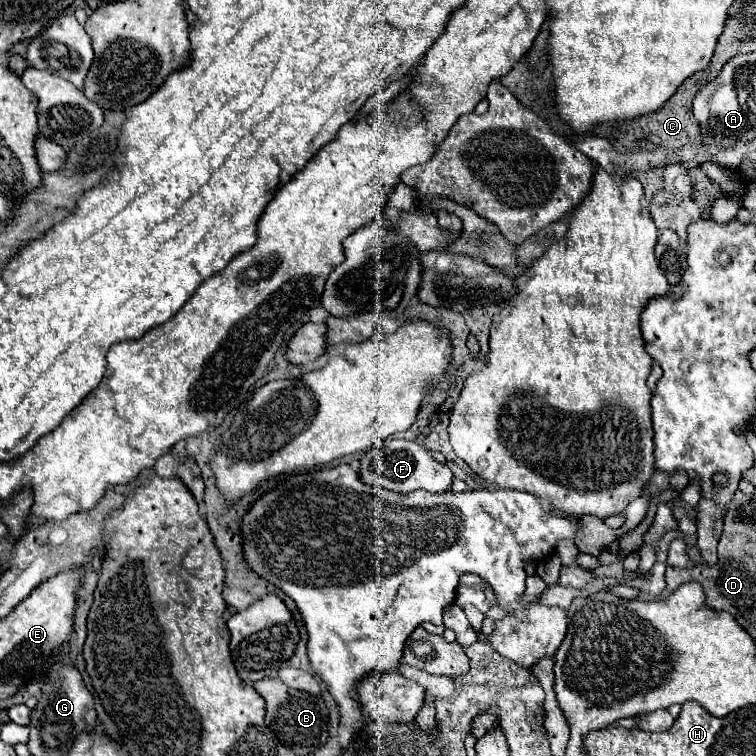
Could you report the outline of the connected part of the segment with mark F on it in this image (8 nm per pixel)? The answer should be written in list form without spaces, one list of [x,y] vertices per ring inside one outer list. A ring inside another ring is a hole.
[[[392,439],[384,445],[384,449],[370,449],[360,457],[360,469],[358,469],[360,481],[370,487],[390,489],[398,493],[410,493],[414,489],[424,489],[428,493],[444,493],[452,487],[452,471],[438,461],[430,457],[430,453],[420,447],[418,443],[404,441],[404,439]]]

